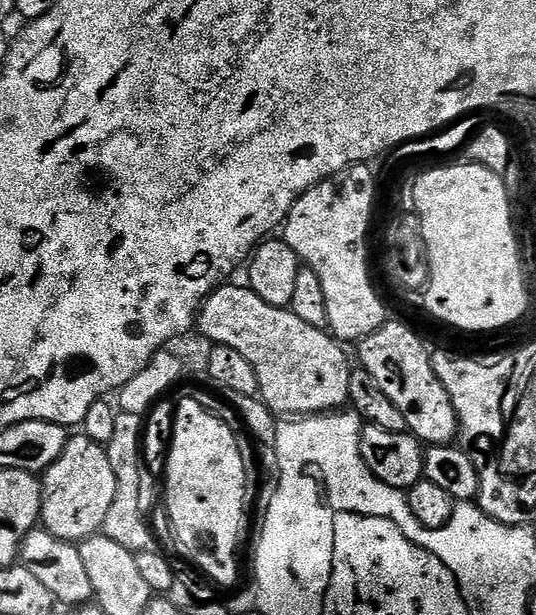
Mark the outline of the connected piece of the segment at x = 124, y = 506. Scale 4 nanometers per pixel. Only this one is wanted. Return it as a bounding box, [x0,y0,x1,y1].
[101,411,157,553]

